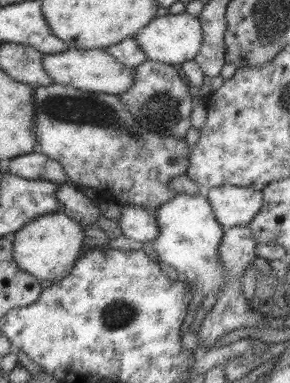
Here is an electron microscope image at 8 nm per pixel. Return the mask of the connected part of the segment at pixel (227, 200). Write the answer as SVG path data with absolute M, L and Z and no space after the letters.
M219 185L203 190L218 225L225 230L234 226L246 226L262 203L260 190Z

